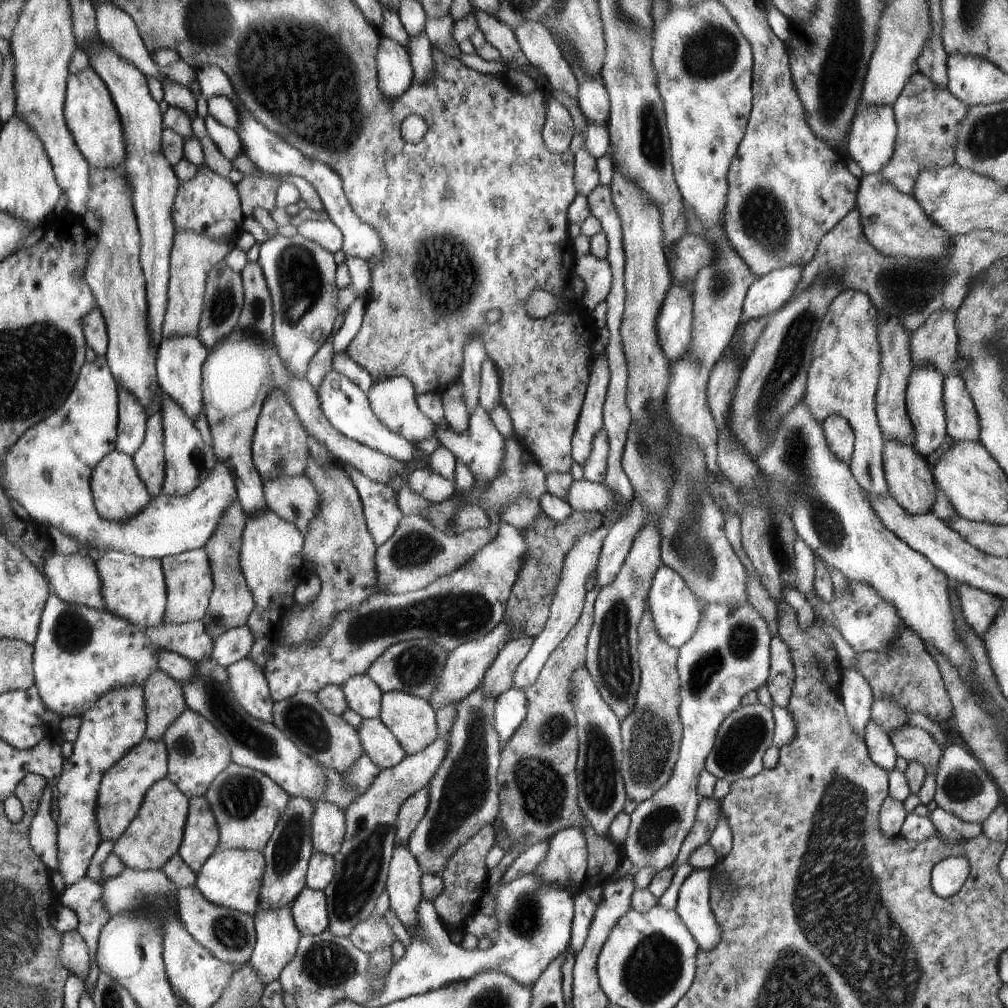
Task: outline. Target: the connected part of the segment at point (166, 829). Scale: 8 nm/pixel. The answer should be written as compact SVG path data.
M168 777L155 782L146 792L138 814L130 821L126 832L115 840L113 853L134 870L161 869L178 852L183 841L188 804L189 798Z

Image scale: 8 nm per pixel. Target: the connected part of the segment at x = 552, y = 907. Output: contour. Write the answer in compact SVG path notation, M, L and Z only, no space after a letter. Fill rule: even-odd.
M529 873L507 884L494 883L489 895L496 900L494 914L500 922L500 938L485 951L464 952L460 945L453 944L434 904L422 900L418 904L418 924L410 935L410 946L392 966L386 976L384 992L378 996L378 1006L411 996L420 996L438 988L450 988L450 984L466 984L482 972L502 972L522 986L534 986L542 972L558 958L568 946L574 916L573 894L562 886L544 889L536 874Z

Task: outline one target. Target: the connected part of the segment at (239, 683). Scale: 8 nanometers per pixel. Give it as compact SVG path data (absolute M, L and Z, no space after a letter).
M244 658L231 664L228 684L238 704L254 718L270 724L273 722L273 700L264 672L252 658Z

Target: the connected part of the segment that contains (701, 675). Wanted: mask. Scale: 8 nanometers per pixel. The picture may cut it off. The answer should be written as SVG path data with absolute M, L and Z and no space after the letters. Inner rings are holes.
M708 603L694 636L679 648L676 668L678 668L678 678L680 678L678 716L680 716L683 726L681 749L668 784L662 786L652 798L638 803L636 810L630 814L631 822L628 835L622 848L624 859L635 870L650 866L659 871L672 867L672 864L678 860L682 843L694 824L698 804L701 800L697 791L698 776L705 769L706 759L714 746L722 721L733 710L741 706L740 700L745 694L766 686L770 680L771 640L772 635L766 622L762 620L762 616L754 610L750 603L736 606L736 608L730 608L726 604Z

